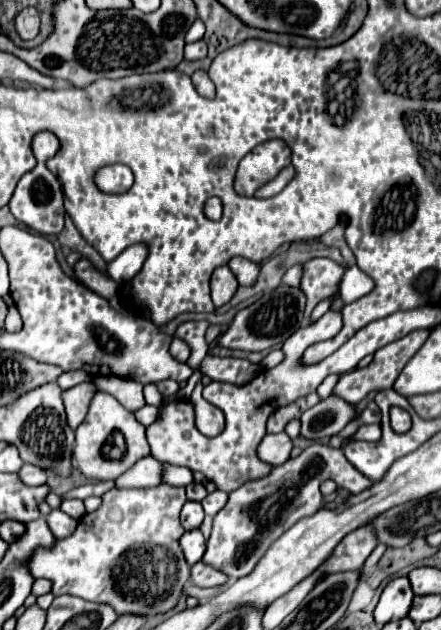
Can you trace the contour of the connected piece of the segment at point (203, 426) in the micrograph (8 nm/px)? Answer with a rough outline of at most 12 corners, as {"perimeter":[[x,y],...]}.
{"perimeter":[[200,380],[192,392],[196,427],[216,437],[226,423],[224,413],[202,397]]}

